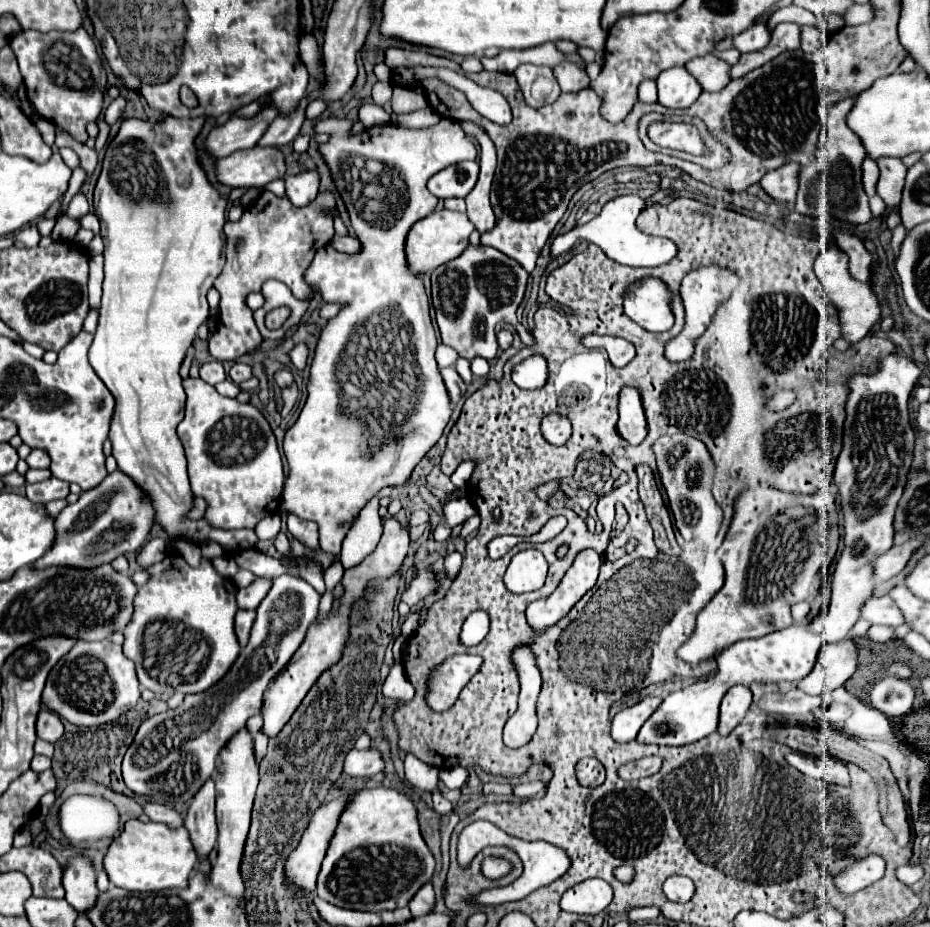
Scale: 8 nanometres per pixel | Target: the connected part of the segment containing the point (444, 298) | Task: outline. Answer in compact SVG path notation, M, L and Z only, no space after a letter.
M469 244L463 254L433 270L431 302L443 344L455 348L457 354L467 360L473 360L475 356L493 360L499 350L495 328L501 322L517 324L515 312L523 300L527 278L529 274L515 260L483 244Z

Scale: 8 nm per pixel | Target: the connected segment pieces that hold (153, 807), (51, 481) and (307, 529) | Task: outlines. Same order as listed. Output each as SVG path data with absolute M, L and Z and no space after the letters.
M145 804L145 814L153 820L153 822L161 822L161 824L167 824L169 828L179 828L183 826L183 816L169 808L169 806L163 806L163 804Z
M51 476L37 484L27 484L27 498L33 502L51 502L57 498L67 498L69 484Z
M291 514L287 518L287 530L293 534L293 538L303 542L307 548L319 550L319 532L317 532L317 524L315 522L301 520L301 518Z

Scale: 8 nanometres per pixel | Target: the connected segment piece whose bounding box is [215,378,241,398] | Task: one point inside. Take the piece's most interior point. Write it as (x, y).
(227, 388)

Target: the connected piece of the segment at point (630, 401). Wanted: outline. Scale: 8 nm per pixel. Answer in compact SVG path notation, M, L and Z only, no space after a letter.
M623 386L619 394L619 420L617 420L617 432L621 438L625 438L631 446L637 446L647 436L647 420L645 410L641 406L639 390L633 386Z

